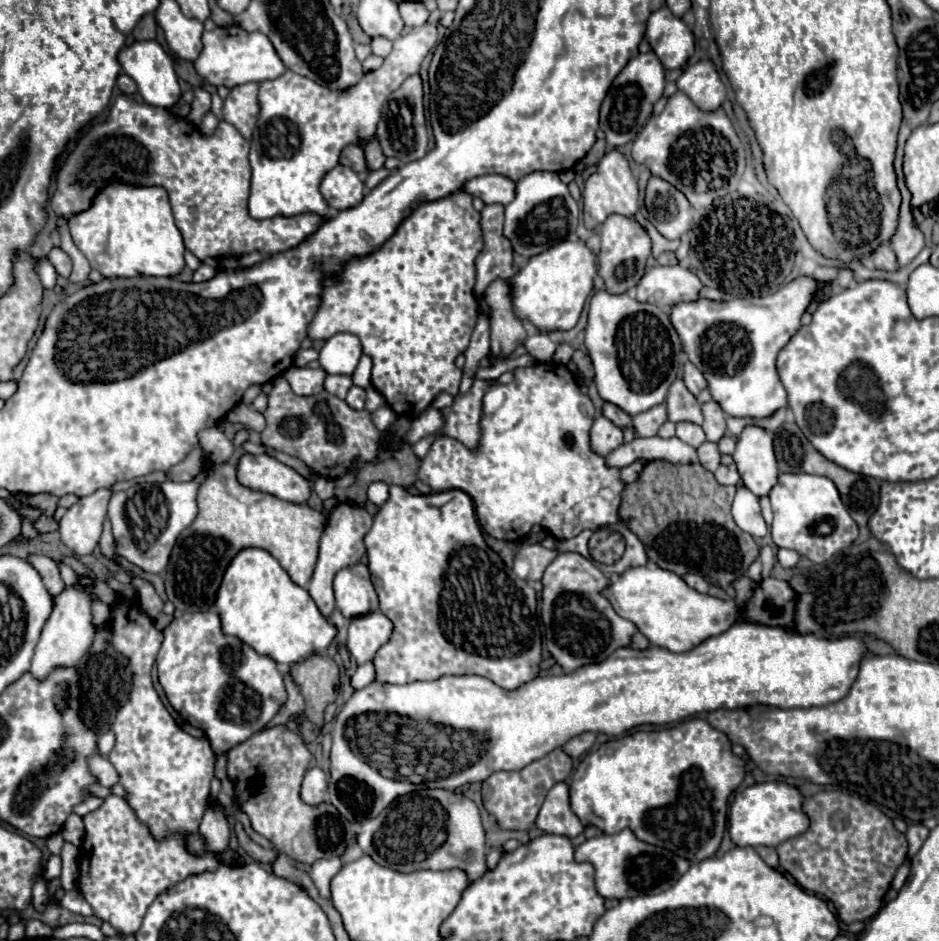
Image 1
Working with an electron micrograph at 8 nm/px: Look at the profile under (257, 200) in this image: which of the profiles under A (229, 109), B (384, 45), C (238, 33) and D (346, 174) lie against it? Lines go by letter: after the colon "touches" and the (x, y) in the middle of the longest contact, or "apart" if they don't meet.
A: touches (259, 111)
B: touches (391, 49)
C: touches (273, 78)
D: touches (321, 191)

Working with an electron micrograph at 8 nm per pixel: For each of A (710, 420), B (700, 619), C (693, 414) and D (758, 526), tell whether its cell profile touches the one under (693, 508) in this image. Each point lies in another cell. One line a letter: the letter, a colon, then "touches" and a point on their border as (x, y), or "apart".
A: apart
B: touches (666, 570)
C: apart
D: touches (735, 521)

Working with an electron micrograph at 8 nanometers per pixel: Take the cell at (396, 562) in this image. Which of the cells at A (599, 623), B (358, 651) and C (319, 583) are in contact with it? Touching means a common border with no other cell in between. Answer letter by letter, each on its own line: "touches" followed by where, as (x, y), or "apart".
A: touches (541, 623)
B: touches (391, 632)
C: touches (365, 535)

